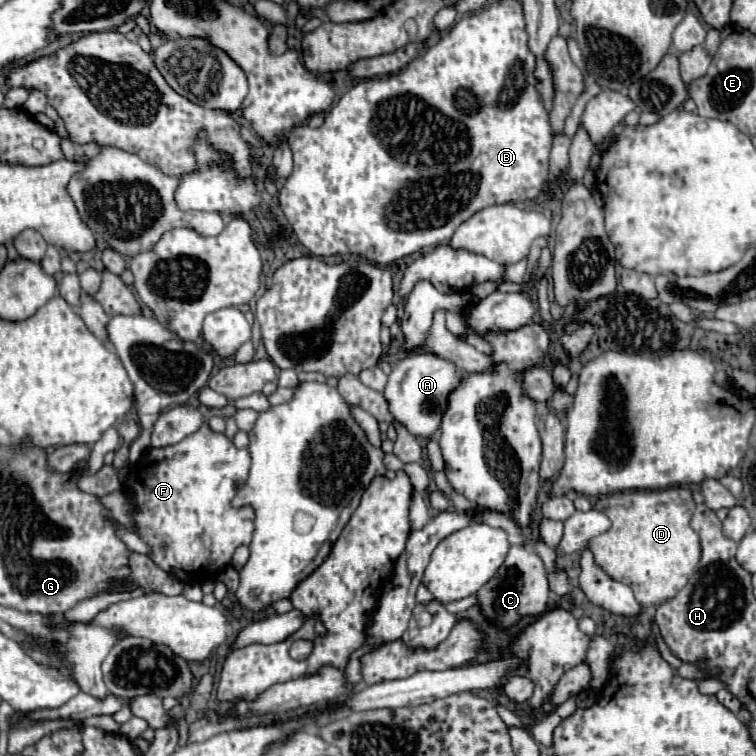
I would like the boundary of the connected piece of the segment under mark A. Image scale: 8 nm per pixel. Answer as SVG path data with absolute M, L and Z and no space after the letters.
M421 353L405 357L393 367L383 395L387 395L391 413L395 419L399 419L399 423L403 423L413 435L429 439L441 429L441 421L447 411L447 397L461 385L463 379L465 373L459 371L453 361L447 361L433 353Z

